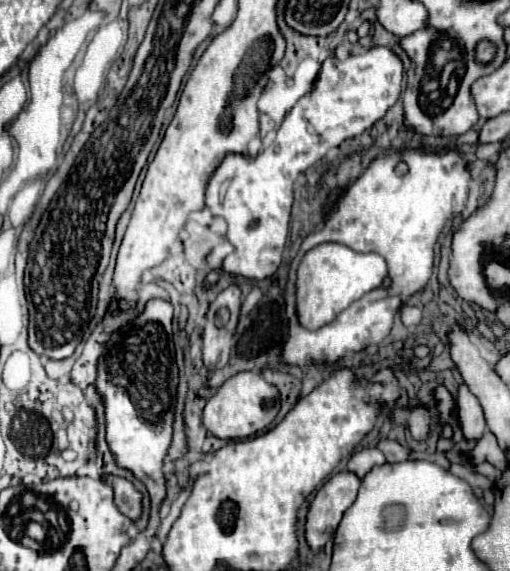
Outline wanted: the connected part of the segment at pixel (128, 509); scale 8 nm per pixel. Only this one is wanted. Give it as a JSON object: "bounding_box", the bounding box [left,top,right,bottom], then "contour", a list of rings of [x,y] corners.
{"bounding_box":[108,477,142,519],"contour":[[[108,477],[108,481],[114,487],[114,503],[116,503],[118,511],[124,513],[130,519],[138,519],[140,517],[140,511],[142,511],[142,507],[140,507],[142,495],[134,489],[132,483],[128,483],[124,479]]]}

